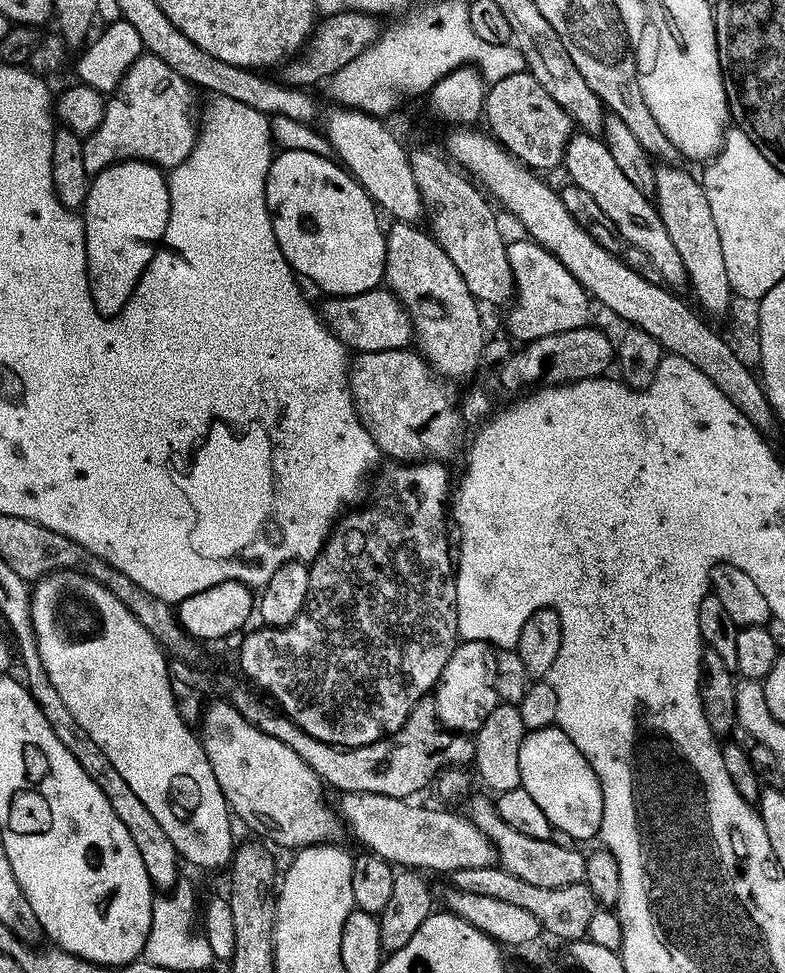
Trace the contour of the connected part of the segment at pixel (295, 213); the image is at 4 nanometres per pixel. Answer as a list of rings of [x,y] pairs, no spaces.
[[[293,148],[277,151],[266,178],[264,197],[268,203],[268,212],[272,215],[276,241],[293,272],[303,279],[305,276],[313,280],[322,291],[329,292],[335,298],[357,296],[381,287],[386,262],[386,232],[383,227],[380,229],[380,220],[376,217],[378,209],[368,196],[368,191],[346,167],[326,157],[319,152]]]

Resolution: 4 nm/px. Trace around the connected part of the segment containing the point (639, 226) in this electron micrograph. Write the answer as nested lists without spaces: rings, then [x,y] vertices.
[[[592,134],[573,135],[564,148],[562,168],[563,171],[568,171],[567,179],[571,183],[582,186],[582,190],[586,190],[586,194],[590,194],[590,198],[594,198],[594,202],[602,206],[611,227],[620,232],[625,245],[645,251],[650,256],[661,277],[665,281],[669,280],[669,285],[685,279],[684,263],[680,261],[674,242],[668,237],[666,226],[656,214],[655,203],[640,192],[638,186],[634,186],[634,182],[630,182],[630,178],[622,174],[622,170],[618,170],[603,139]]]

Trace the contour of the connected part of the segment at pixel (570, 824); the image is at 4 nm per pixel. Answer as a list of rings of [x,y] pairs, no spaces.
[[[559,727],[533,728],[527,733],[518,750],[520,783],[525,792],[538,802],[545,821],[572,840],[599,837],[602,826],[604,795],[600,779],[588,764],[578,746]]]

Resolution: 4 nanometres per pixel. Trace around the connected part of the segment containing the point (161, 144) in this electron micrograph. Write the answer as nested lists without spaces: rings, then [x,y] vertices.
[[[141,54],[130,66],[115,92],[107,97],[102,122],[84,140],[86,170],[95,174],[122,160],[146,160],[161,170],[179,166],[196,145],[198,128],[195,123],[192,125],[192,92],[194,93],[193,85],[182,78],[182,74],[172,70],[162,58],[153,54]]]

